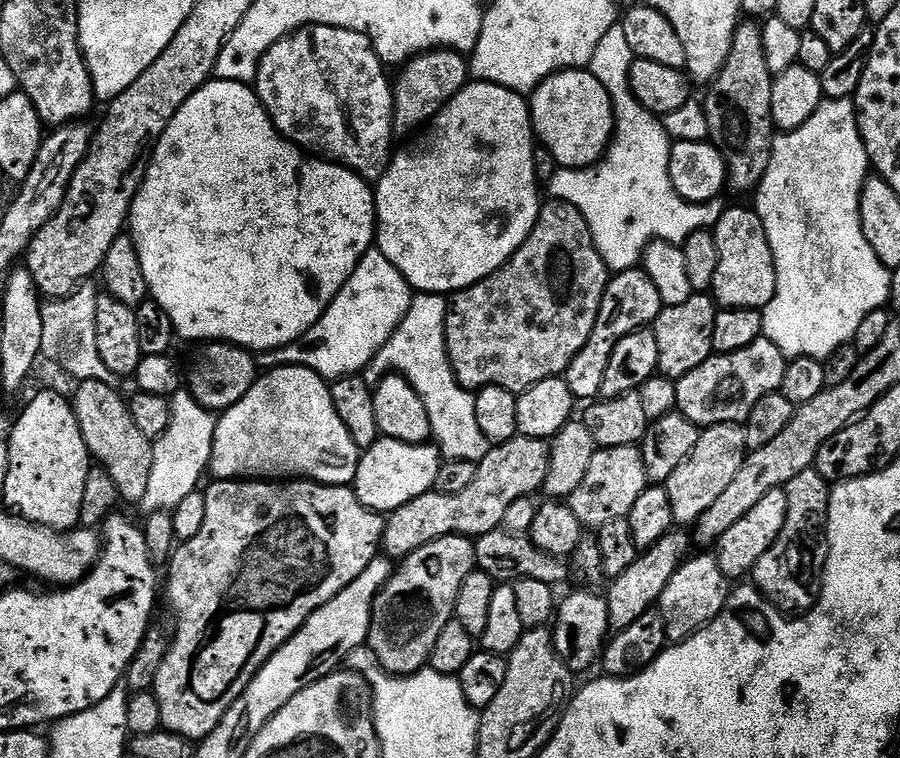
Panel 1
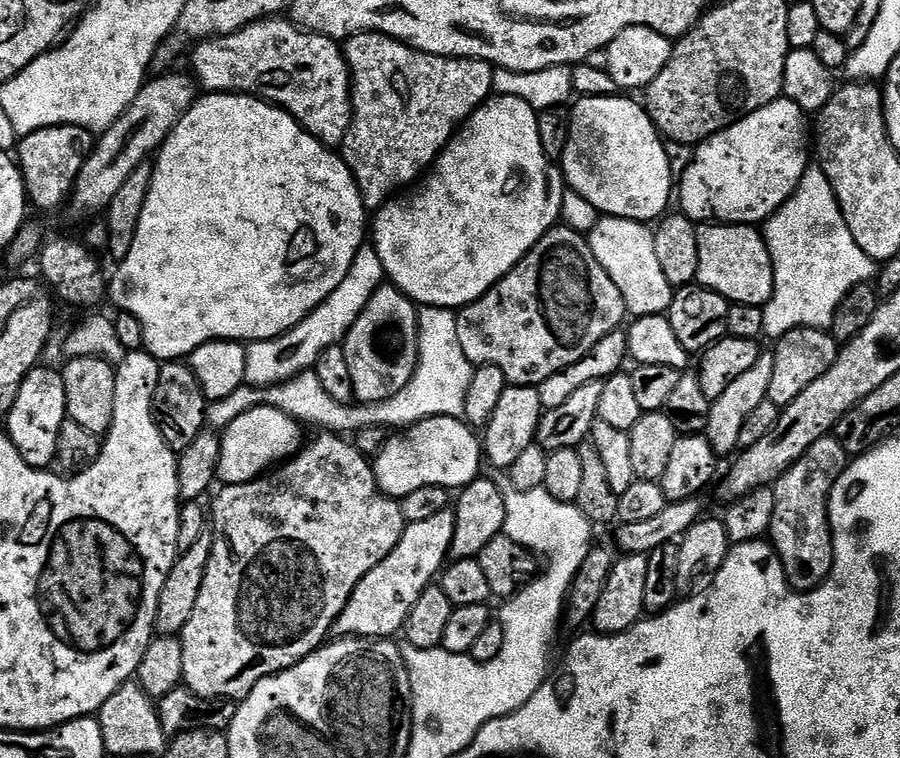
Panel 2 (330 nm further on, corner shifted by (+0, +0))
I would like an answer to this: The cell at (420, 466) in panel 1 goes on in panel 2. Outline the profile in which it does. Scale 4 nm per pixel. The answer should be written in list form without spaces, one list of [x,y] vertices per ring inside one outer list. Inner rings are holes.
[[[431,416],[391,435],[377,453],[373,468],[380,491],[401,500],[424,487],[463,489],[479,477],[483,462],[481,439],[465,421],[459,417]]]

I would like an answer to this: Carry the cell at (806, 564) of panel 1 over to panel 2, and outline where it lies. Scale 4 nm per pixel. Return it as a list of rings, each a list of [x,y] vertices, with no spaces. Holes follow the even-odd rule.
[[[829,434],[818,438],[790,470],[781,476],[774,485],[776,497],[774,498],[774,518],[770,529],[770,543],[775,548],[784,567],[784,573],[788,584],[794,592],[812,592],[830,574],[834,562],[834,550],[832,549],[832,525],[828,519],[828,499],[832,493],[832,487],[836,485],[836,479],[841,476],[848,467],[850,457],[848,451],[838,442],[835,435]]]

